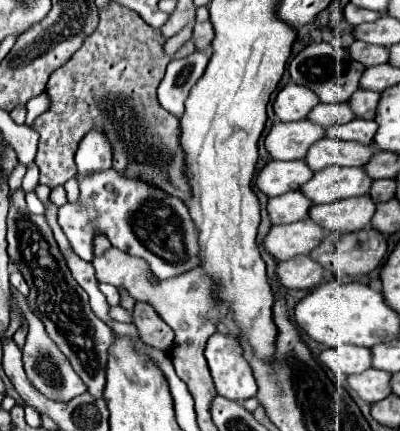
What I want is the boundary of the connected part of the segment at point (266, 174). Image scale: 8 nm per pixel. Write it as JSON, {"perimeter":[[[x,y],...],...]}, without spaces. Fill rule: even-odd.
{"perimeter":[[[269,161],[255,183],[267,197],[277,197],[301,189],[311,177],[313,171],[305,161]]]}

